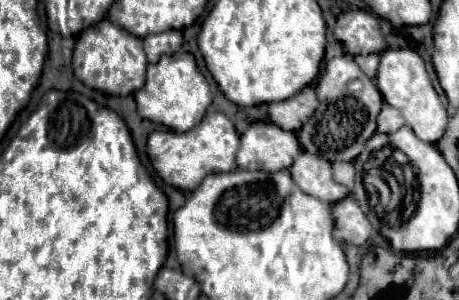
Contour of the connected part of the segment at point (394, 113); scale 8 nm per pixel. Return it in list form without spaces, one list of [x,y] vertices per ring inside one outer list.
[[[384,104],[384,106],[382,106],[382,112],[378,114],[378,132],[392,134],[392,132],[396,132],[400,126],[404,126],[402,112],[396,110],[396,108],[392,108],[390,104]]]

